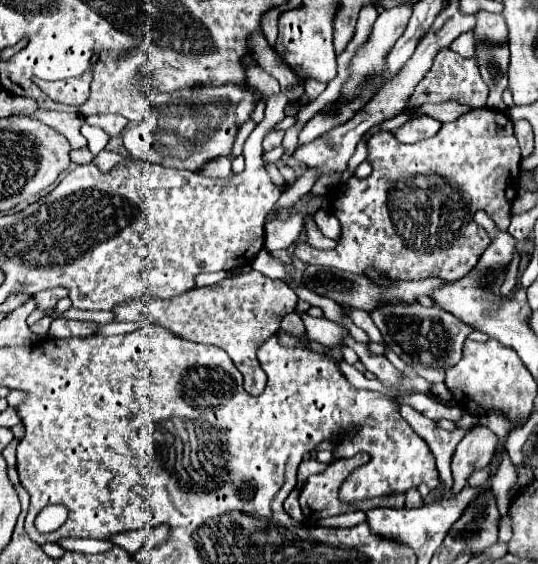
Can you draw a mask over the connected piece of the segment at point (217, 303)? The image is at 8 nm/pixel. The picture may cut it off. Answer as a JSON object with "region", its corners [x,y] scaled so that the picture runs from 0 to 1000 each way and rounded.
{"region":[[[470,479],[463,486],[433,486],[422,489],[418,496],[351,514],[336,525],[299,532],[284,525],[262,525],[243,532],[240,539],[229,535],[214,543],[206,553],[214,557],[210,571],[258,571],[258,567],[277,567],[284,574],[299,574],[314,582],[322,592],[359,603],[359,606],[381,606],[381,610],[400,610],[414,617],[429,638],[441,645],[444,660],[455,670],[455,691],[470,702],[485,699],[496,677],[496,667],[489,652],[481,649],[478,638],[478,617],[485,606],[493,606],[500,596],[515,592],[522,582],[519,571],[530,557],[545,553],[552,539],[548,518],[530,507],[522,496],[507,496],[489,489],[485,482]]]}

